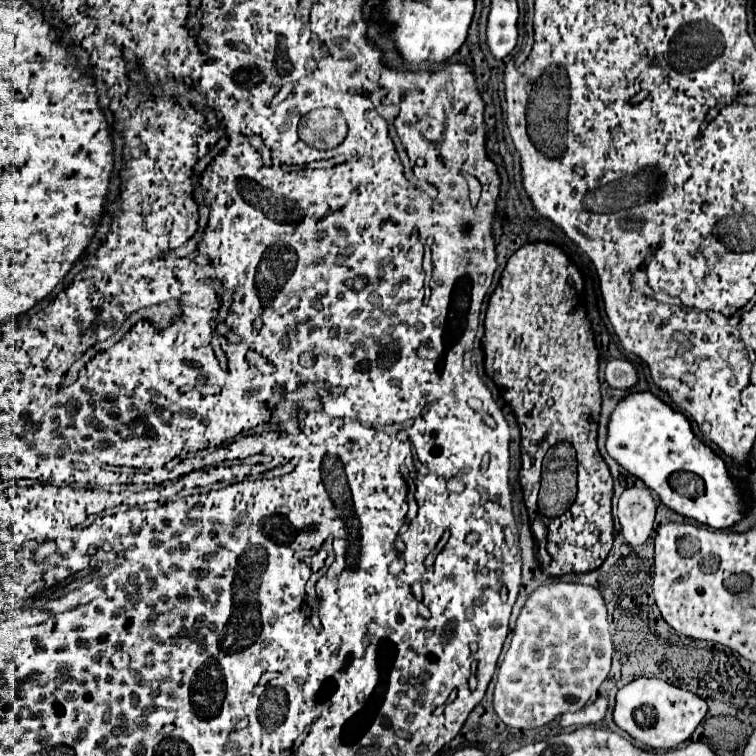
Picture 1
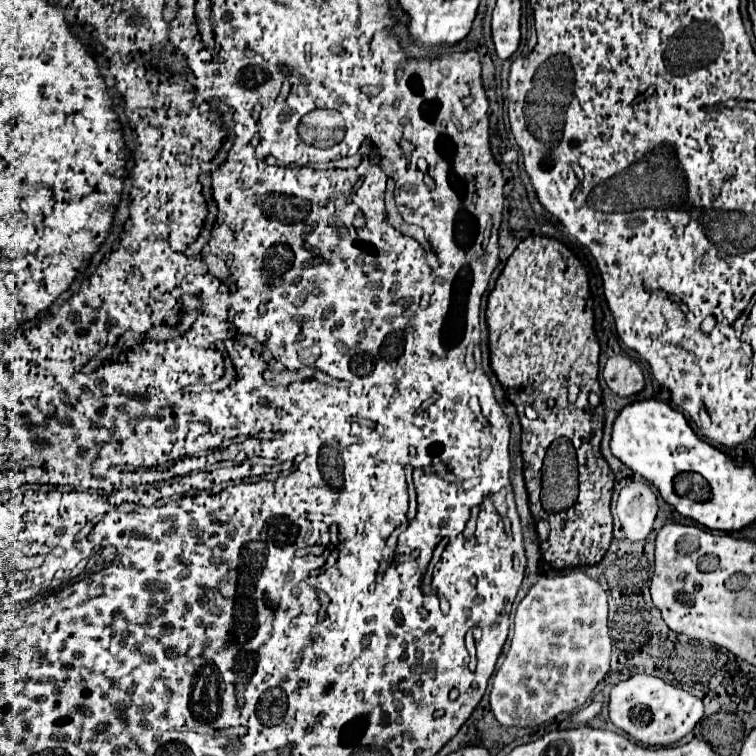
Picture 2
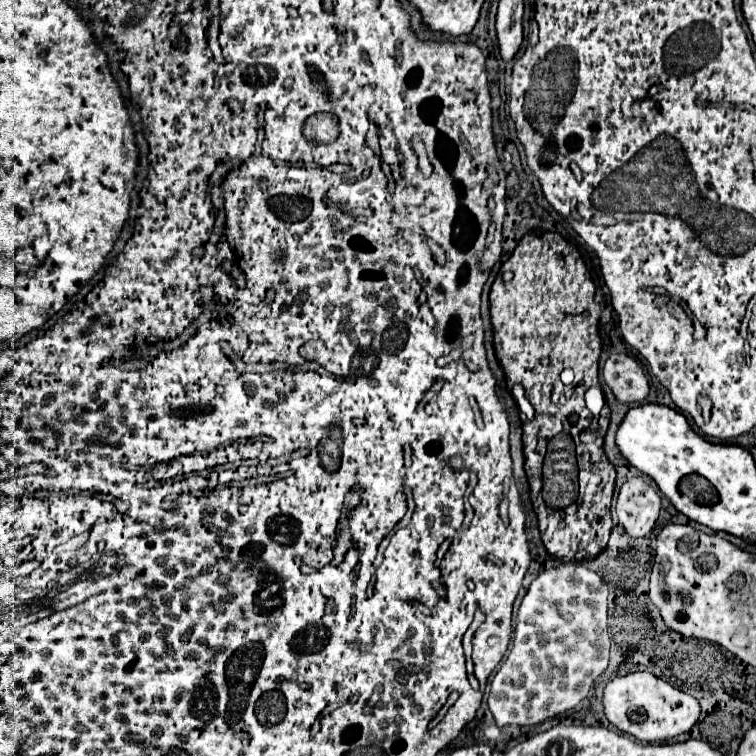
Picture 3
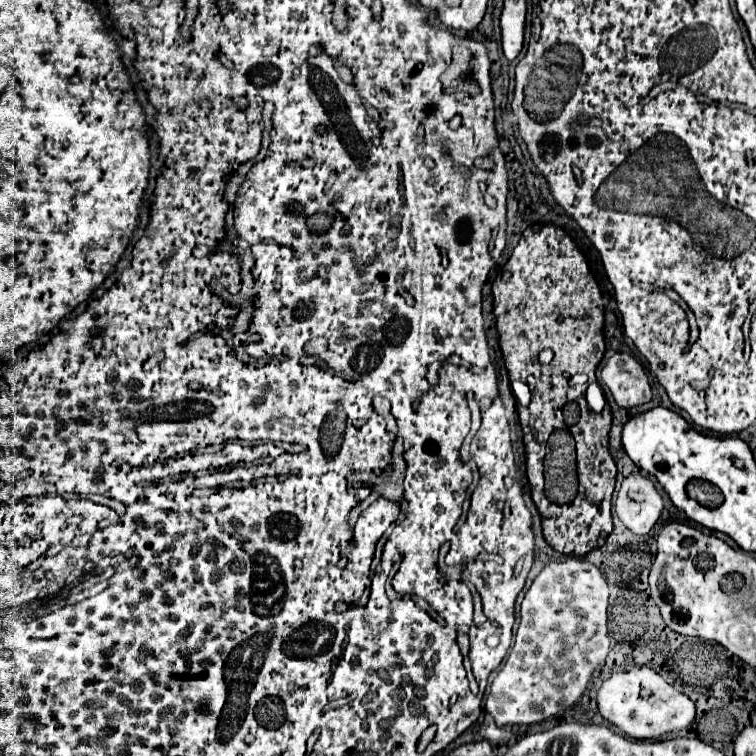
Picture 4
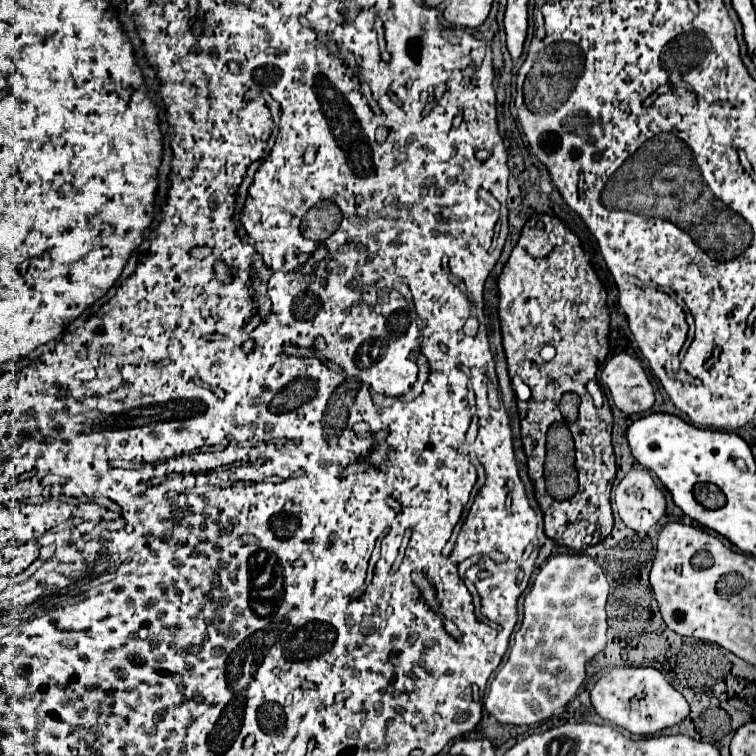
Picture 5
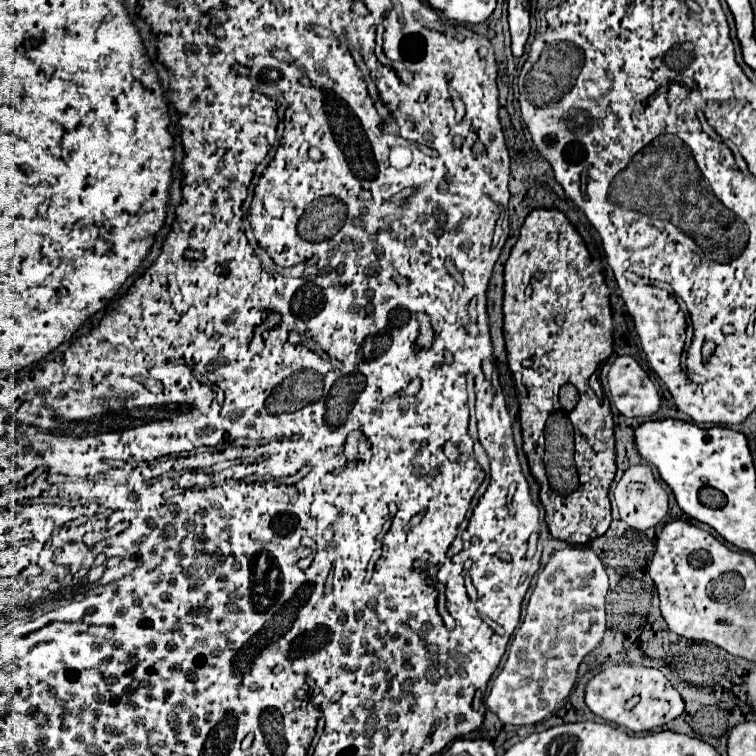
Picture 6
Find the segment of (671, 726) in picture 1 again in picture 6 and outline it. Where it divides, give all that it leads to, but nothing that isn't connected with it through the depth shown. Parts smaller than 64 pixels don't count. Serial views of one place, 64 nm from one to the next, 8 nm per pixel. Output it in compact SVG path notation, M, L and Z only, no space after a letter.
M606 662L600 672L586 684L584 698L596 716L632 732L648 732L660 728L684 712L682 696L672 688L664 674L658 669L636 664Z

